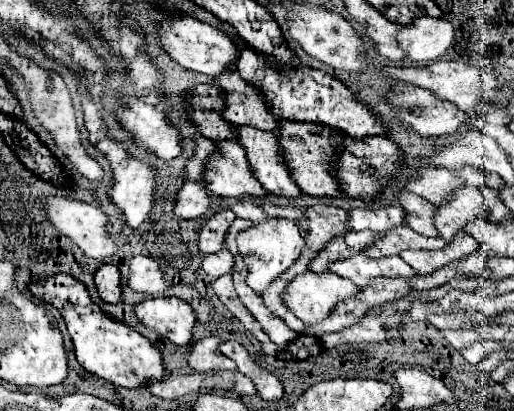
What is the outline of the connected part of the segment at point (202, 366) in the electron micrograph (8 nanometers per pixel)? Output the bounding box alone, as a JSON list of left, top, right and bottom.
[188,336,236,372]

